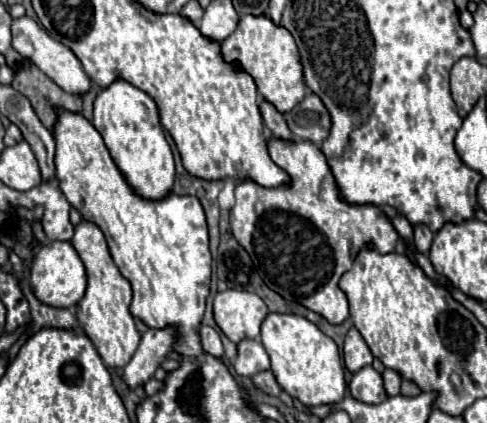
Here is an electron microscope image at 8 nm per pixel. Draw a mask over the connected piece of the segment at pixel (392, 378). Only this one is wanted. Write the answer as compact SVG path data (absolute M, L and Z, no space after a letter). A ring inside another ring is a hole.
M385 370L383 372L383 386L385 386L387 396L397 396L399 386L401 386L401 376L395 370Z

